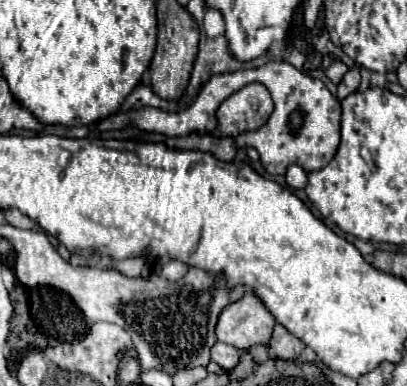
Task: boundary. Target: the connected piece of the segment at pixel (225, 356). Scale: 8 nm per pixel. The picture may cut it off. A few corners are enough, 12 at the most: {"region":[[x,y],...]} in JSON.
{"region":[[214,343],[212,361],[224,369],[238,365],[238,349]]}

